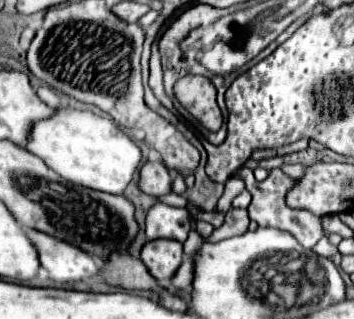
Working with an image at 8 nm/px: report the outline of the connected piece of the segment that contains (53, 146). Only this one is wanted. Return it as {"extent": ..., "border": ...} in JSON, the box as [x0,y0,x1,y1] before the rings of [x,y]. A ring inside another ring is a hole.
{"extent":[26,105,142,193],"border":[[[66,105],[58,107],[50,119],[34,123],[30,139],[26,141],[26,151],[38,155],[54,173],[62,175],[62,179],[106,193],[122,193],[142,159],[138,145],[122,133],[112,119]]]}

